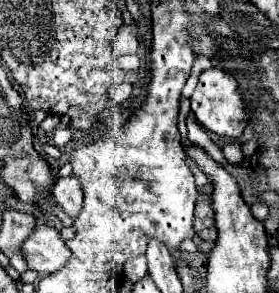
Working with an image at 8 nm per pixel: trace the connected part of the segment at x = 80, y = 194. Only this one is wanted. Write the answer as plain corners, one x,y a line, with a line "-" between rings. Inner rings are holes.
74,175
60,177
52,187
52,195
66,215
76,217
80,213
82,203
84,203
84,191
80,189
80,183
76,181

